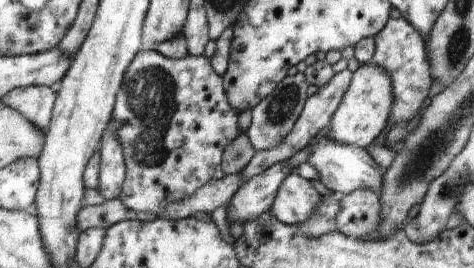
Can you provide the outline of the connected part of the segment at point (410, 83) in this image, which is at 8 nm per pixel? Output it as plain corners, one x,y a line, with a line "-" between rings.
405,18
393,20
386,24
385,30
374,37
376,50
371,65
381,68
390,74
394,84
395,111
392,117
392,127
405,124
421,110
425,98
429,96
429,88
433,84
432,70
429,70
427,54
425,54
425,41
422,40
418,30

